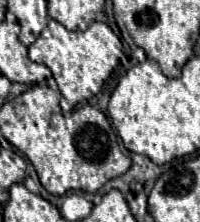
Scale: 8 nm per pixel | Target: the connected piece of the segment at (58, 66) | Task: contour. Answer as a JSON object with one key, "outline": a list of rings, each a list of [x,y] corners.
{"outline":[[[49,19],[47,29],[29,45],[29,59],[43,63],[51,69],[60,92],[60,107],[63,111],[70,111],[81,102],[97,95],[117,67],[121,55],[121,41],[119,37],[105,25],[105,23],[91,23],[87,31],[67,31],[55,19]]]}

